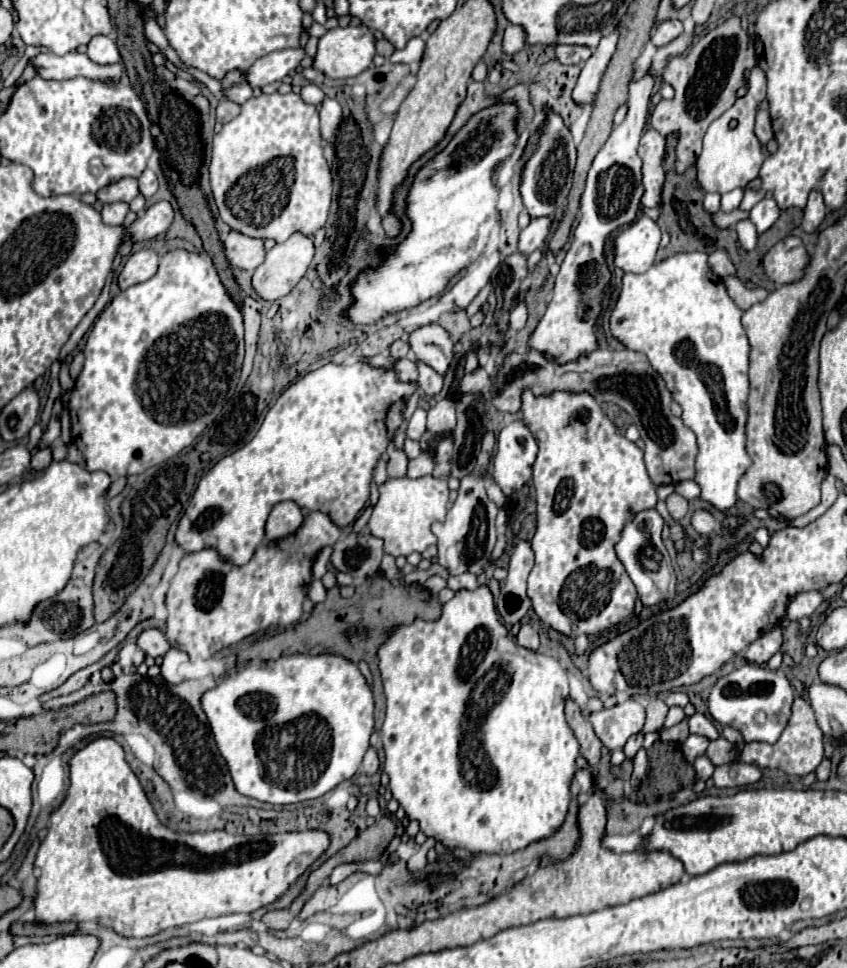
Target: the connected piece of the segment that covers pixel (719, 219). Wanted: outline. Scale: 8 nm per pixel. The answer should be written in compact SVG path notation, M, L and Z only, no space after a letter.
M735 209L735 211L731 211L731 213L721 213L721 211L719 211L717 215L713 215L713 221L715 221L717 227L727 229L727 227L735 227L737 221L747 219L747 217L749 217L749 213L745 213L745 211L741 211L741 209Z

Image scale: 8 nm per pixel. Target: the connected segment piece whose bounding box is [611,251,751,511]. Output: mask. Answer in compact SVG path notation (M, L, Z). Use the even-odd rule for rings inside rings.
M691 251L677 253L649 271L635 275L627 273L623 277L621 295L613 305L611 313L611 333L625 347L641 351L649 357L651 365L665 379L667 389L673 393L675 401L683 409L683 423L697 437L697 477L701 487L701 499L709 501L717 509L725 511L737 503L737 483L751 465L751 457L745 449L745 423L747 423L747 391L749 391L749 341L741 327L743 311L733 303L725 291L725 283L717 277L709 263L707 253Z

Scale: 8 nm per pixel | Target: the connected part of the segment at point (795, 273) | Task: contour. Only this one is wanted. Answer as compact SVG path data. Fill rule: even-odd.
M785 237L763 259L763 267L767 277L777 285L789 285L803 277L805 267L809 263L809 255L799 237Z

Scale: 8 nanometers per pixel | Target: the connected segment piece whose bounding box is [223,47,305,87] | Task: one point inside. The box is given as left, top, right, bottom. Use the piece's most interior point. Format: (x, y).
(273, 67)

